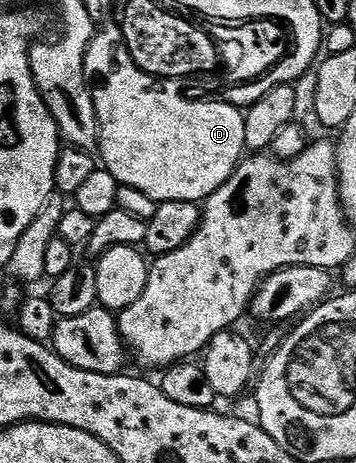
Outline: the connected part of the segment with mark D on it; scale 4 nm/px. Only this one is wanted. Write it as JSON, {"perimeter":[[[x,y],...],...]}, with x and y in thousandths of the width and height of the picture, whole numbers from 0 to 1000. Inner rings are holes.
{"perimeter":[[[329,52],[309,54],[301,63],[278,60],[264,73],[258,93],[242,104],[242,134],[236,136],[236,153],[242,156],[242,177],[253,181],[253,203],[264,216],[270,231],[270,257],[275,259],[275,322],[281,324],[281,348],[298,367],[312,374],[334,400],[357,400],[360,404],[382,404],[382,413],[404,413],[404,421],[416,421],[427,432],[447,438],[461,434],[539,434],[548,438],[576,436],[581,425],[593,425],[604,413],[624,402],[646,380],[657,376],[657,367],[669,363],[683,346],[685,333],[694,328],[685,309],[685,244],[666,227],[643,227],[621,214],[598,214],[601,218],[531,218],[522,210],[508,210],[489,192],[463,192],[458,177],[427,160],[407,158],[365,125],[360,102],[351,97],[348,76],[331,80],[340,60]]]}

